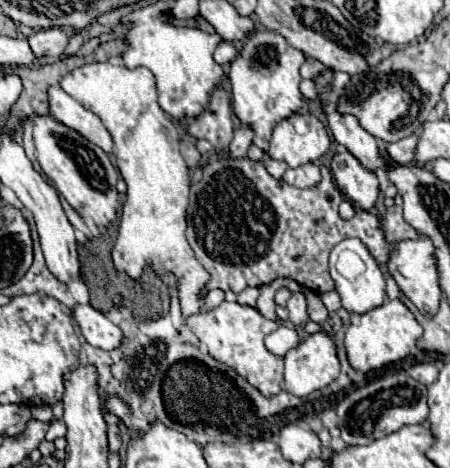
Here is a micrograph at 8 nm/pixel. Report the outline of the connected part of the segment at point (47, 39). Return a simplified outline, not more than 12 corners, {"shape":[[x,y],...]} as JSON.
{"shape":[[61,28],[33,32],[27,40],[37,58],[61,56],[69,36]]}

